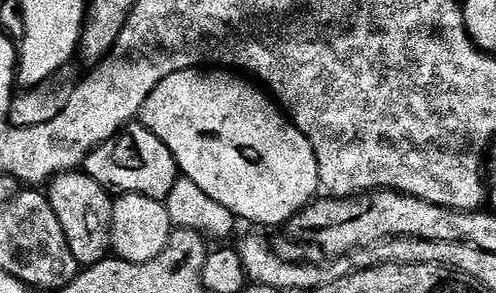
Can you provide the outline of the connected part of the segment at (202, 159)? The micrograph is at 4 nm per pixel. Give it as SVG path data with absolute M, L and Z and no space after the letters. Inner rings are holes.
M197 68L166 76L166 80L162 80L162 84L158 84L158 88L146 96L138 122L154 132L154 136L158 136L166 148L170 148L177 171L183 177L189 178L208 196L230 208L237 219L244 221L245 218L253 222L256 225L253 227L283 227L321 193L318 156L314 156L310 140L306 140L291 118L255 81L231 69Z

